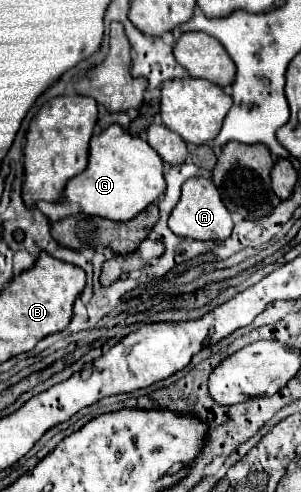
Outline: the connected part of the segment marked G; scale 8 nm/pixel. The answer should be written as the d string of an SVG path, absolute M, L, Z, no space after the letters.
M119 125L107 127L101 135L93 135L87 169L73 177L63 193L63 203L79 203L83 213L105 217L111 221L127 221L155 203L165 193L163 161L141 137L129 135Z

